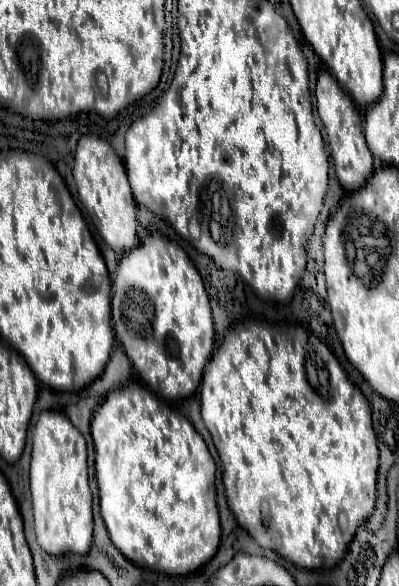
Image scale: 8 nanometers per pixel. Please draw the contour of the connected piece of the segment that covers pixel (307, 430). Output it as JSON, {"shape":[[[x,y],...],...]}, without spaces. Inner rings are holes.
{"shape":[[[240,321],[233,325],[223,343],[219,345],[211,361],[207,363],[200,387],[201,415],[213,437],[213,443],[219,451],[223,465],[223,485],[227,491],[229,507],[237,519],[237,523],[251,533],[251,537],[263,547],[273,549],[287,561],[295,563],[303,569],[329,569],[333,567],[347,551],[349,541],[353,539],[357,527],[371,515],[375,505],[375,483],[377,483],[377,467],[379,467],[379,449],[371,425],[371,407],[365,395],[349,381],[337,357],[329,351],[329,347],[315,337],[313,331],[305,327],[293,327],[293,333],[287,337],[279,337],[275,341],[271,327],[257,321]]]}

